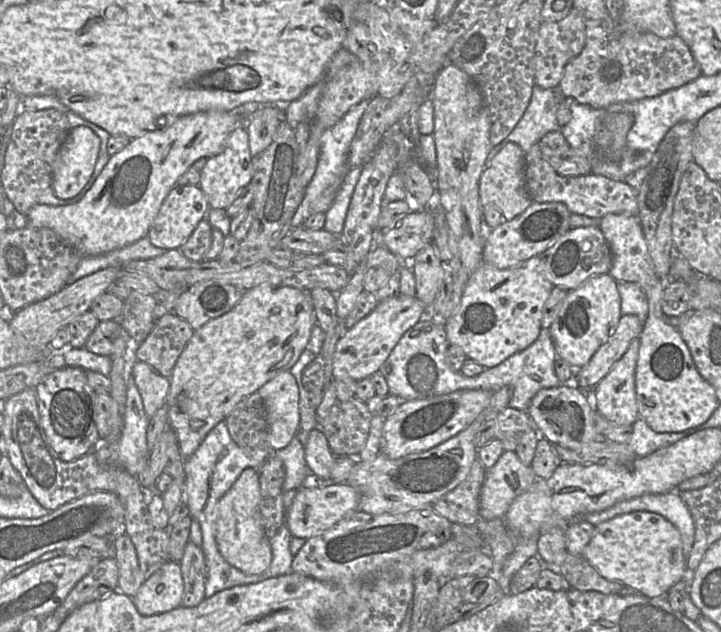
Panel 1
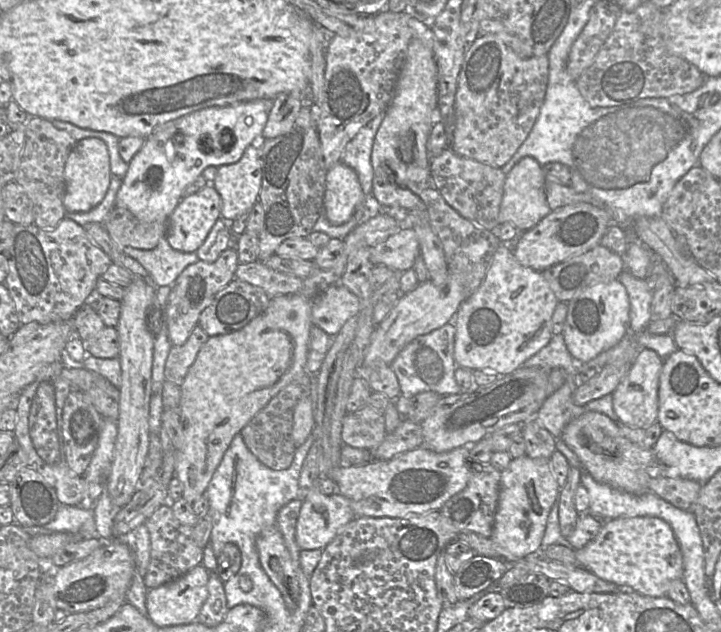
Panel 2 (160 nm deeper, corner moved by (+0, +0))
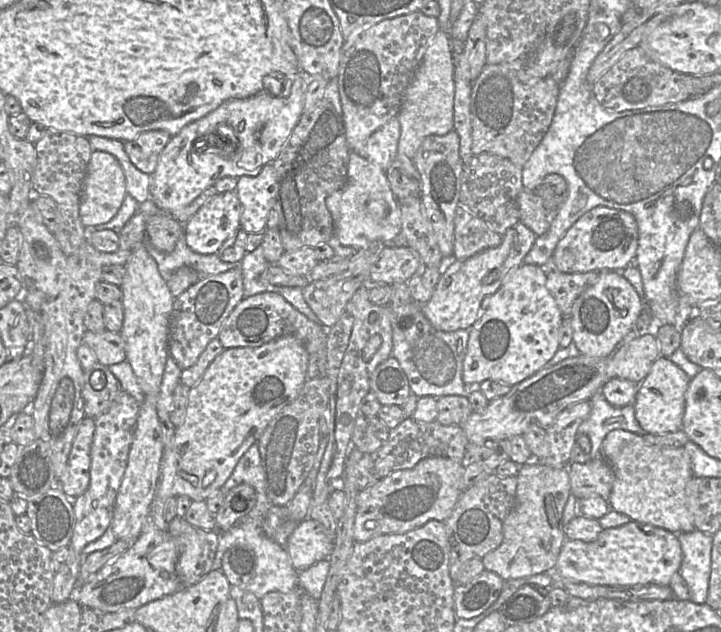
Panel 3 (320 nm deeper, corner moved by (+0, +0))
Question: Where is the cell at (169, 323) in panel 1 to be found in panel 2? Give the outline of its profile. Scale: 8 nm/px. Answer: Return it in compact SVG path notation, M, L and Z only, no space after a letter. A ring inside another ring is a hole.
M197 325L188 340L181 346L171 346L166 363L165 378L177 386L181 386L189 368L209 336Z

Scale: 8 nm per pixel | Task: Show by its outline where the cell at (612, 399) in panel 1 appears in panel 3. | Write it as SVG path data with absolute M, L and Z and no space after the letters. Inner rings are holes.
M659 357L649 374L639 383L633 403L635 417L646 433L666 434L682 430L685 413L685 394L691 378L668 358Z

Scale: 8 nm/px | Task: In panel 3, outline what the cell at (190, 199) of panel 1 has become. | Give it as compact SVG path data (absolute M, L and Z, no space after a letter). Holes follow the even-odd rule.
M235 191L218 193L210 198L183 224L188 247L199 254L217 254L223 243L241 228L241 211L241 203Z

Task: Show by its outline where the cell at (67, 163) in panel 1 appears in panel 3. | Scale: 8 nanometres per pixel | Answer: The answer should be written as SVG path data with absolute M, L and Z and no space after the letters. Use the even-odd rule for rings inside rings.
M94 150L87 166L83 182L80 218L84 226L95 226L109 222L119 211L127 195L123 170L117 159L103 151Z

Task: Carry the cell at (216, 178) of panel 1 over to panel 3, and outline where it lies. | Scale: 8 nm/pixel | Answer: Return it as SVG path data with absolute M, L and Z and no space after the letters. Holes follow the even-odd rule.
M272 164L264 165L256 176L239 177L235 192L242 207L240 227L247 233L264 233L277 196L277 180Z

